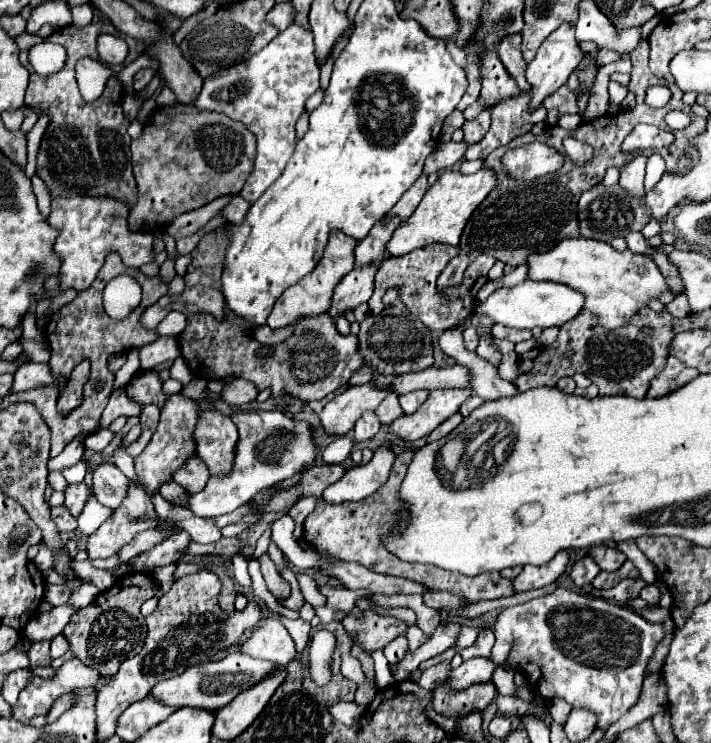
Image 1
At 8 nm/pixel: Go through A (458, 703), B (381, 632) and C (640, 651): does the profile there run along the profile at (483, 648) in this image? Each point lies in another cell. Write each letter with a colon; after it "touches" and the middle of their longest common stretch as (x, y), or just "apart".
A: apart
B: apart
C: touches (493, 645)

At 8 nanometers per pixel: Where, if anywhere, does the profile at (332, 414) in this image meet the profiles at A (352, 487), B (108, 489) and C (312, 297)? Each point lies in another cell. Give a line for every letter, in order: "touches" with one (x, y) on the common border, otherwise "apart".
A: apart
B: apart
C: apart

